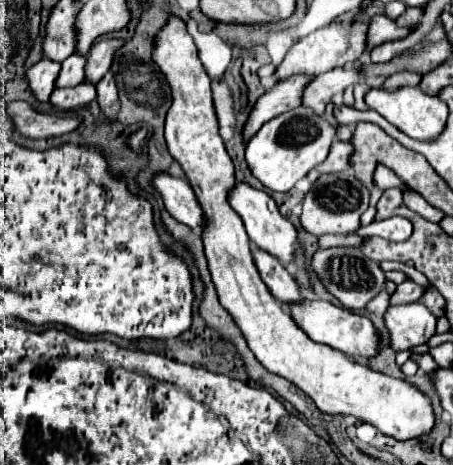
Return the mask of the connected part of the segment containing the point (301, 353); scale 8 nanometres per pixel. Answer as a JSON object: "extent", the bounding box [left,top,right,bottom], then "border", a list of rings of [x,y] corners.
{"extent":[154,17,436,439],"border":[[[170,17],[166,27],[158,33],[154,59],[172,87],[172,107],[166,115],[164,129],[168,149],[188,175],[192,189],[204,209],[206,227],[202,231],[202,239],[212,281],[222,307],[236,319],[256,359],[270,373],[292,381],[306,395],[310,395],[322,413],[354,415],[360,421],[372,423],[384,435],[394,439],[416,439],[428,435],[436,421],[432,399],[428,395],[404,379],[394,379],[372,371],[370,367],[352,361],[344,353],[330,349],[324,343],[312,341],[264,285],[250,253],[250,237],[244,229],[244,223],[228,203],[228,195],[234,189],[236,179],[232,159],[218,133],[218,119],[210,89],[212,79],[198,59],[198,49],[182,19]]]}

